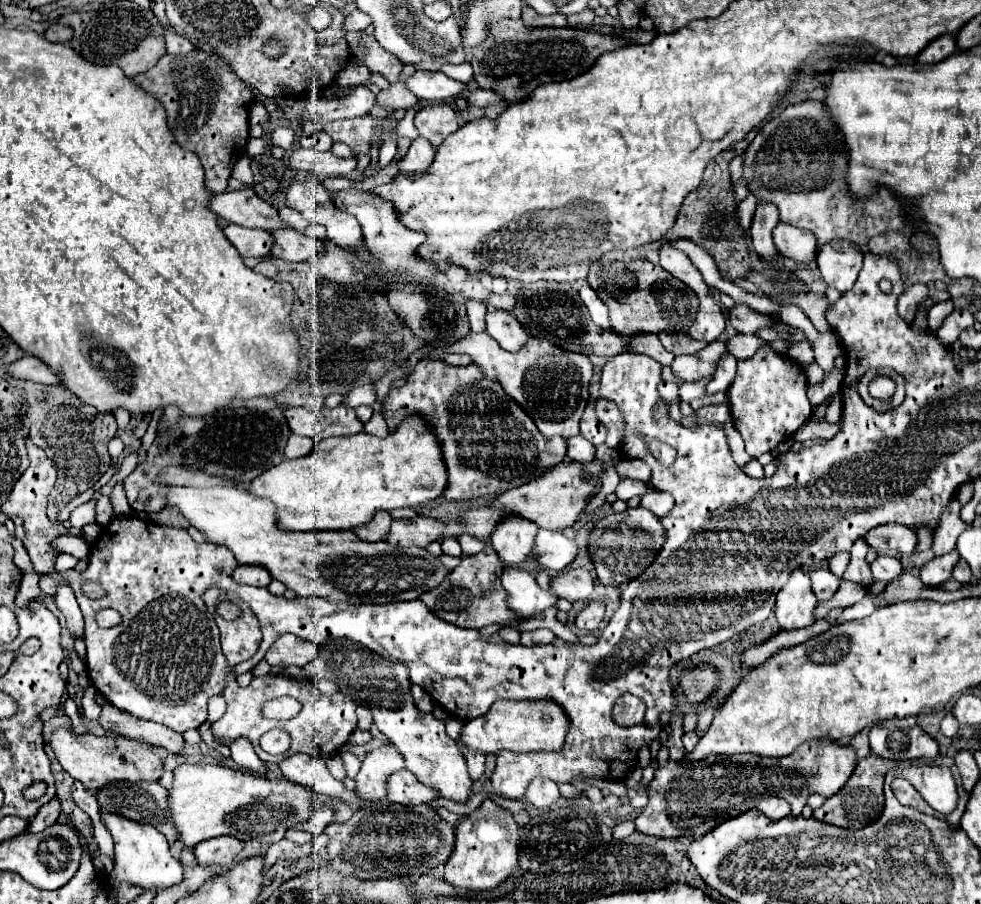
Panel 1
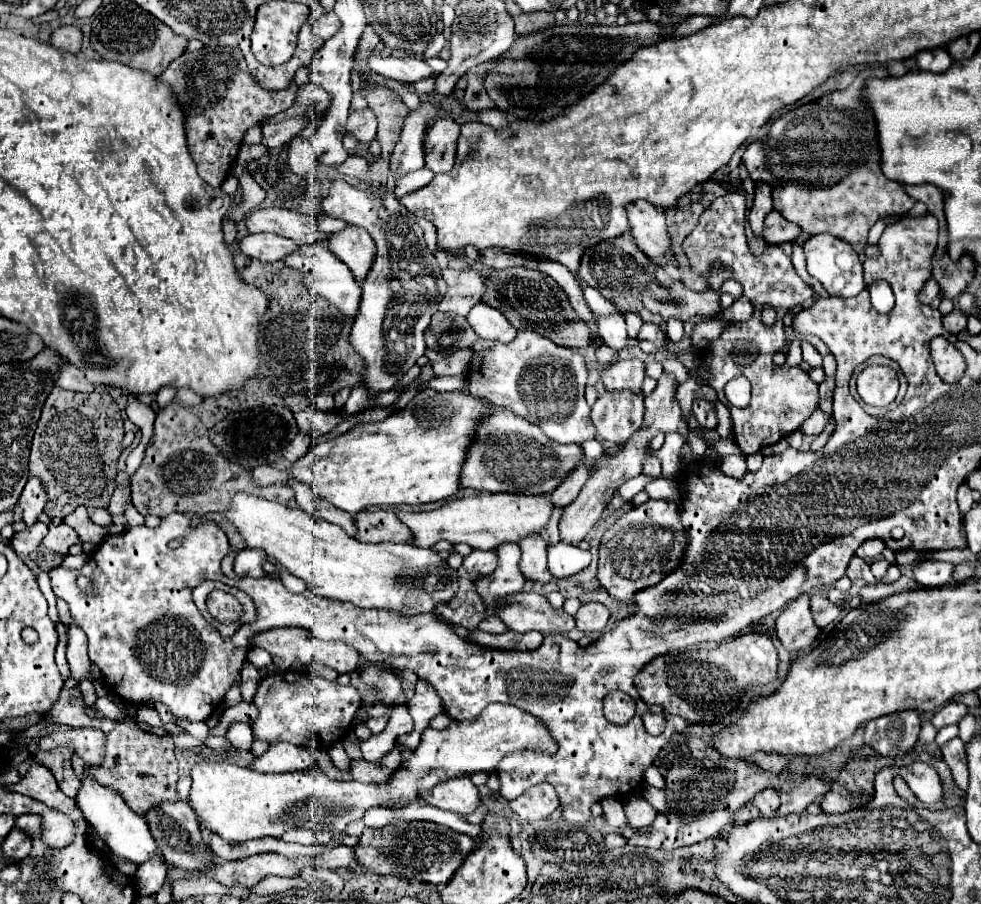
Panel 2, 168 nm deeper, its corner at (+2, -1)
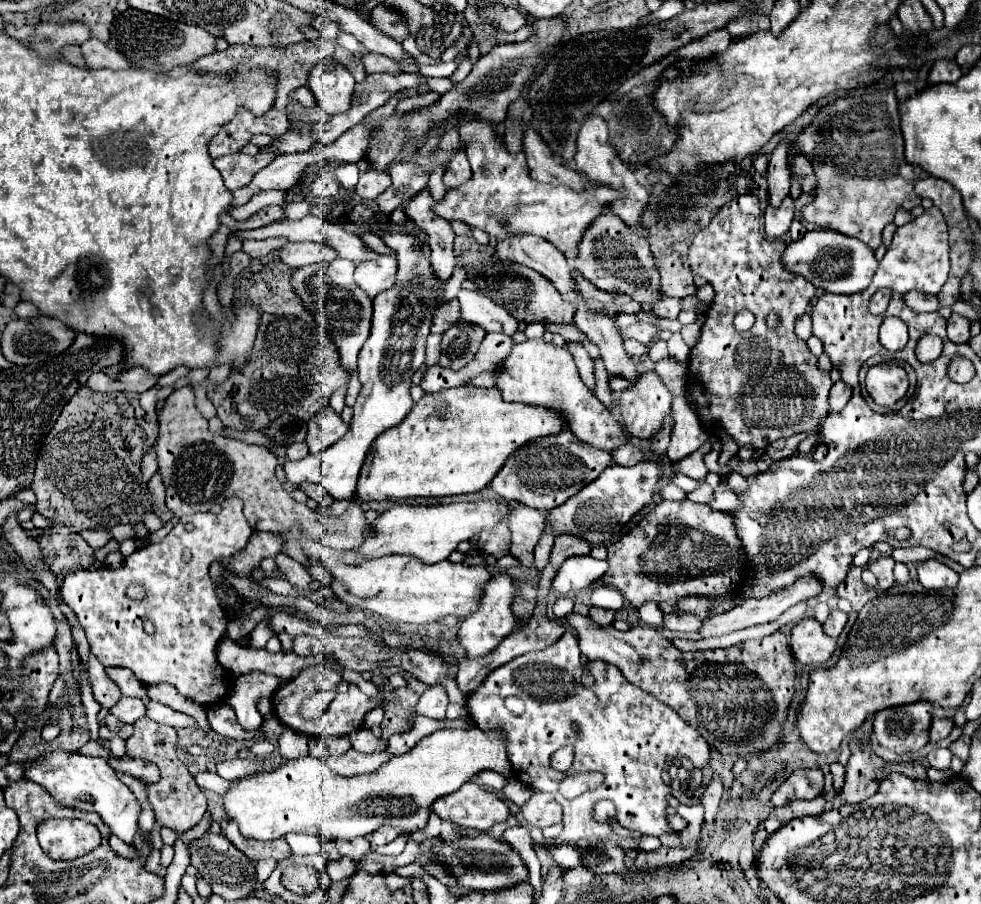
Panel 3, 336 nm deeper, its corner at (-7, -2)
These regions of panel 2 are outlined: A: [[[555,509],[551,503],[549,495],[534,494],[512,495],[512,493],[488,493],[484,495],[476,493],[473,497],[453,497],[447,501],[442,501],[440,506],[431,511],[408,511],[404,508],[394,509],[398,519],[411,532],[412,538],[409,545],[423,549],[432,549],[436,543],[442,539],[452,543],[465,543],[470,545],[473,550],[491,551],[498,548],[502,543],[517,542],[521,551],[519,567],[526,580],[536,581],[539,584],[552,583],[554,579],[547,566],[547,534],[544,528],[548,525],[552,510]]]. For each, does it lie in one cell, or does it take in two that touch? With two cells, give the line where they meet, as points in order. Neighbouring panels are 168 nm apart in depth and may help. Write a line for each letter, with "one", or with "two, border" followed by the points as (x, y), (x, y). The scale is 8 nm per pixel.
A: two, border (543, 531), (528, 533), (517, 542)

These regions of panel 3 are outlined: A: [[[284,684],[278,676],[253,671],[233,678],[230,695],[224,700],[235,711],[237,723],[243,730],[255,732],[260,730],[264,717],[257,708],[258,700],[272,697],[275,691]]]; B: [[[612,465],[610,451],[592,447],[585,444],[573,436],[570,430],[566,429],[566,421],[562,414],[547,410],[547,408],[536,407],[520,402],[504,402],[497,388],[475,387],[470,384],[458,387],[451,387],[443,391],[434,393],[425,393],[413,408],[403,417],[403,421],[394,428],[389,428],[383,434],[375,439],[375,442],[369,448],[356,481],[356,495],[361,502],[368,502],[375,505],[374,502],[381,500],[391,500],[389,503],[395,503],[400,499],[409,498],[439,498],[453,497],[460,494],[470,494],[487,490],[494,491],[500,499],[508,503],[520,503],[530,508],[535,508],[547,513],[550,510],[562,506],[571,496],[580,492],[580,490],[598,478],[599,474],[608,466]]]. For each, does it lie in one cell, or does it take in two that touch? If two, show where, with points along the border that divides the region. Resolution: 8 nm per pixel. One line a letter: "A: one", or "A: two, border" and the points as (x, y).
A: one
B: two, border (565, 429), (537, 436), (517, 447), (503, 461), (487, 484), (488, 487)

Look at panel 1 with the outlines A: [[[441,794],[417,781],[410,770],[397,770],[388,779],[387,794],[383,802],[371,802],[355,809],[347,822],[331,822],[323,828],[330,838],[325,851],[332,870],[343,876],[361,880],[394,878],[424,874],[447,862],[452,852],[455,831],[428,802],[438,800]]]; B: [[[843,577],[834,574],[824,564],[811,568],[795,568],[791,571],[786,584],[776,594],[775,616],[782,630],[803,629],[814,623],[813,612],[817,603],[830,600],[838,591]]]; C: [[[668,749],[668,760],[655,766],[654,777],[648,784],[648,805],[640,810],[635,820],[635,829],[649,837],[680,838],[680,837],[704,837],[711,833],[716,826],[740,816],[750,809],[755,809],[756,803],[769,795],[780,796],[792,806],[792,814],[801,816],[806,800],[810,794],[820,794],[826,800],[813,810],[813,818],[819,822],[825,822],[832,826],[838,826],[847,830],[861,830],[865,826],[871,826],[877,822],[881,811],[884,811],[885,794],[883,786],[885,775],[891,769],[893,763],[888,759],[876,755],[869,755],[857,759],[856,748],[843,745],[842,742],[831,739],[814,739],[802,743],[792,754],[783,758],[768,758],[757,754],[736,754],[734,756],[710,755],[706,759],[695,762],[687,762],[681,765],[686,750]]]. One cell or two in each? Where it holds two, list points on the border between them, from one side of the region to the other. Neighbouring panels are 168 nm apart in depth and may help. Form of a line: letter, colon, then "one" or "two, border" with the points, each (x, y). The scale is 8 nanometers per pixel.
A: two, border (385, 800), (401, 805), (427, 804)
B: two, border (808, 568), (811, 588), (818, 602)
C: two, border (857, 759), (851, 775), (845, 784), (826, 799)

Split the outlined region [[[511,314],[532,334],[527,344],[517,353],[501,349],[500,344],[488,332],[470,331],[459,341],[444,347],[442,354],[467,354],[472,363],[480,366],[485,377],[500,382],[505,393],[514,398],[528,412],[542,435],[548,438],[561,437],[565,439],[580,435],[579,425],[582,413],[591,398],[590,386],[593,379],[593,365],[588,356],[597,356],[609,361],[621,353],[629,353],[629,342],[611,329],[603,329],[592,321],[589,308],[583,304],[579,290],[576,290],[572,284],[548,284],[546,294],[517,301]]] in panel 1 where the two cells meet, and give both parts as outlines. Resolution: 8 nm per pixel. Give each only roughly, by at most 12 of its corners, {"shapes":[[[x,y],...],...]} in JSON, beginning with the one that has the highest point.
{"shapes":[[[572,284],[517,301],[511,314],[533,337],[605,361],[630,352],[592,321]],[[468,332],[467,354],[542,435],[580,435],[591,360],[531,336],[517,353]]]}

